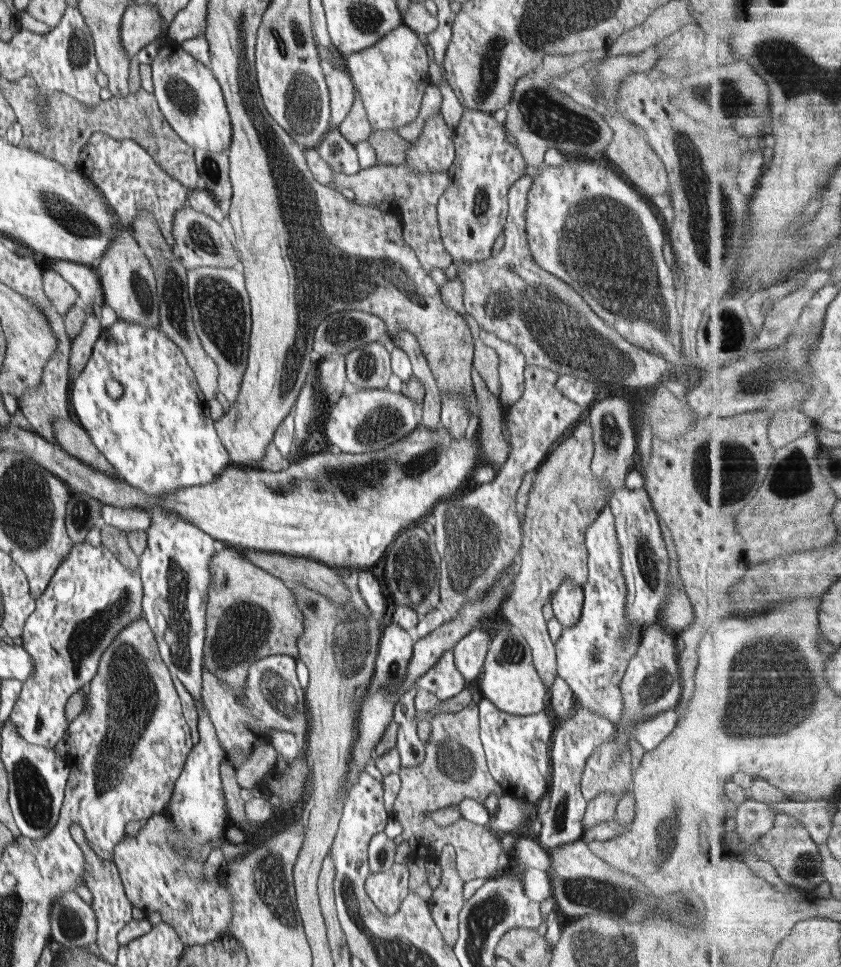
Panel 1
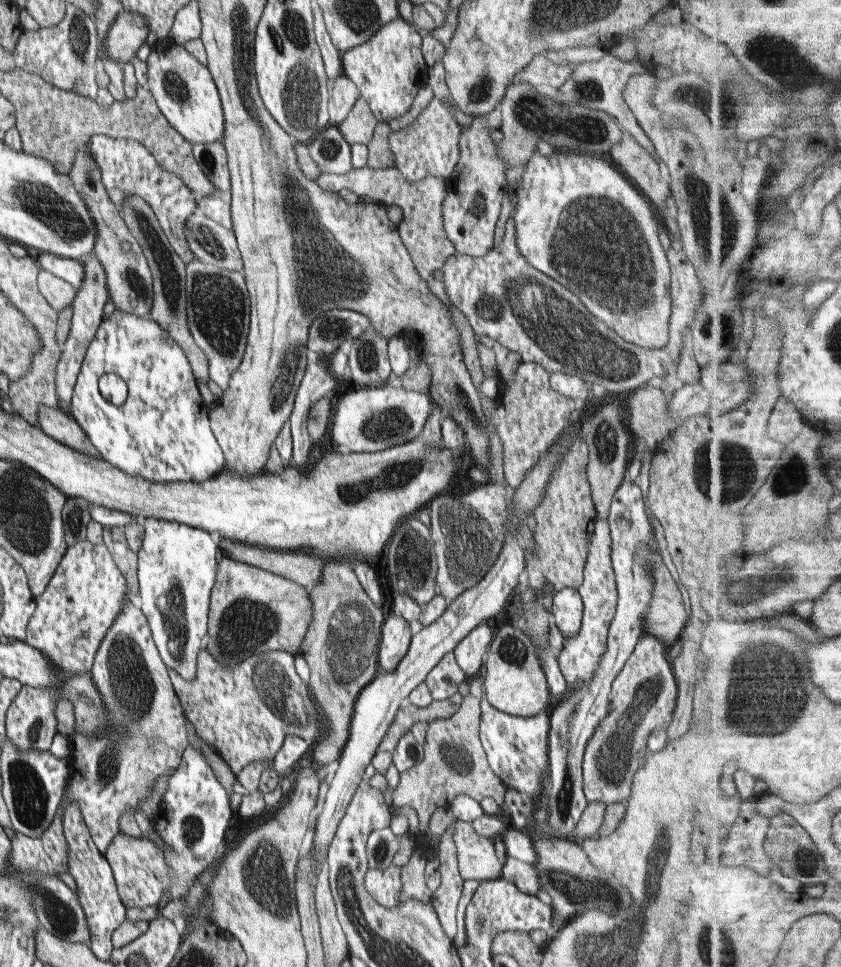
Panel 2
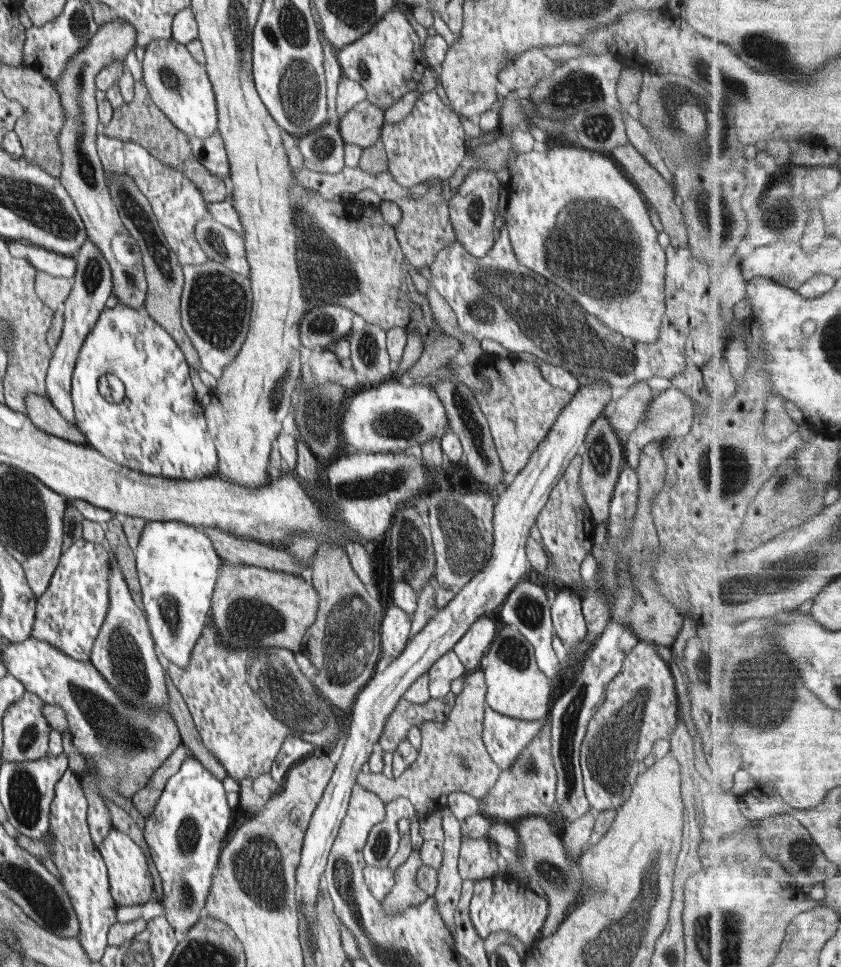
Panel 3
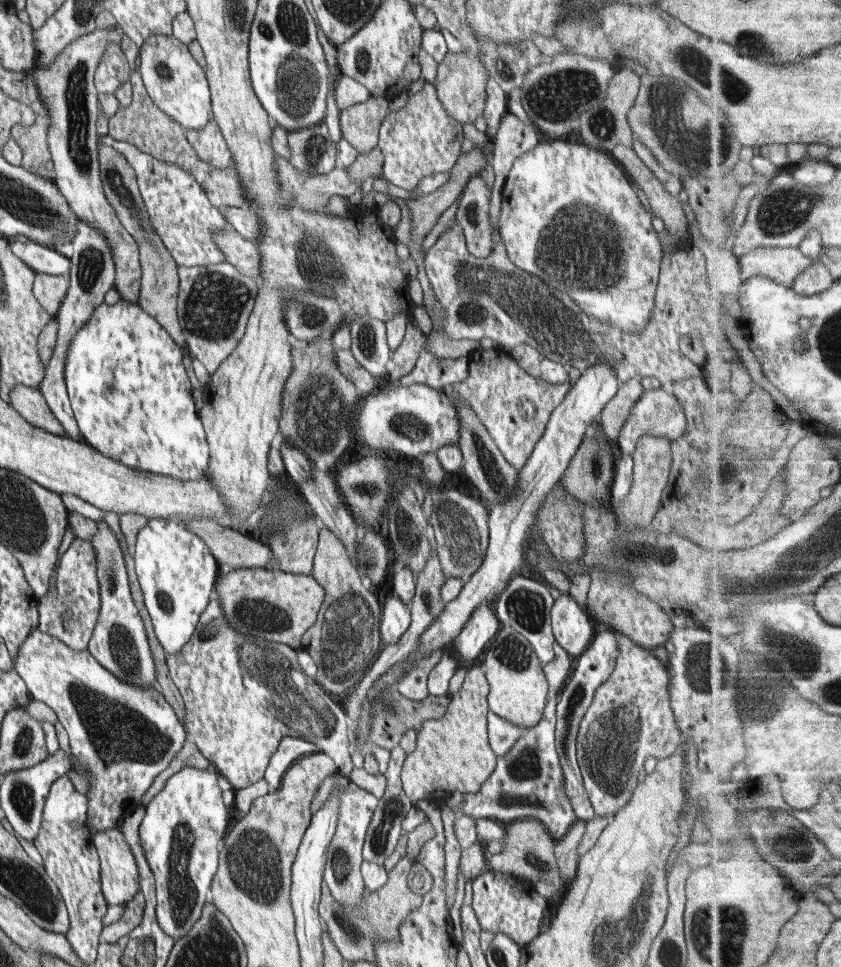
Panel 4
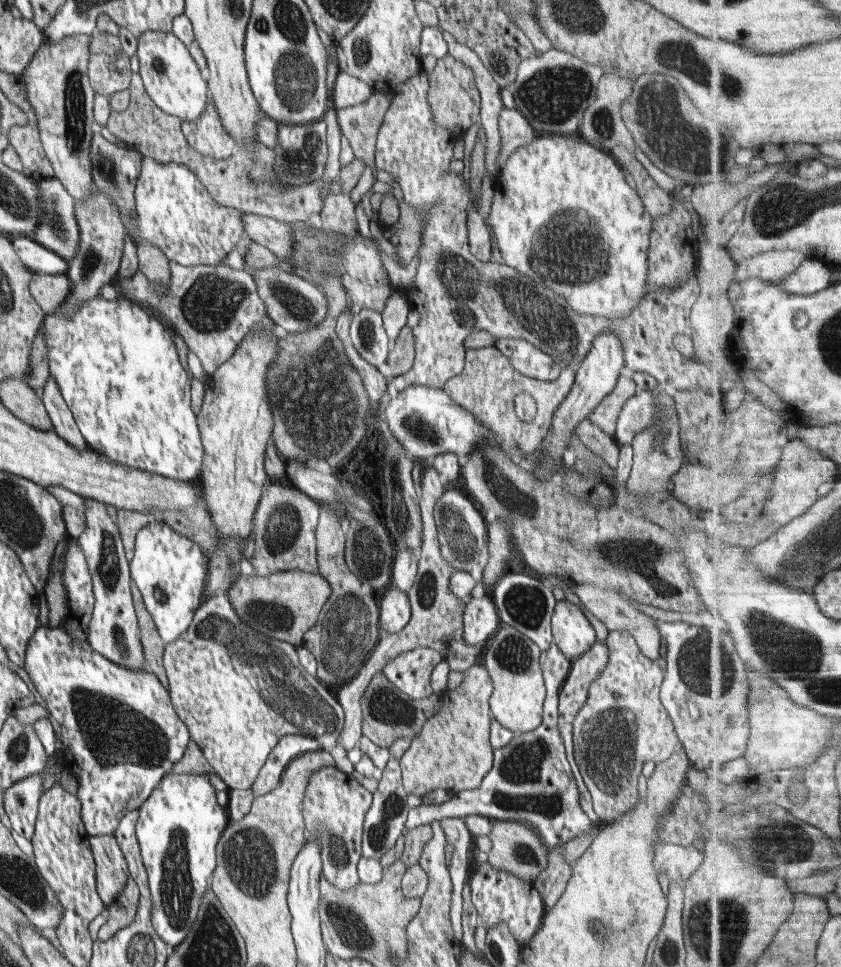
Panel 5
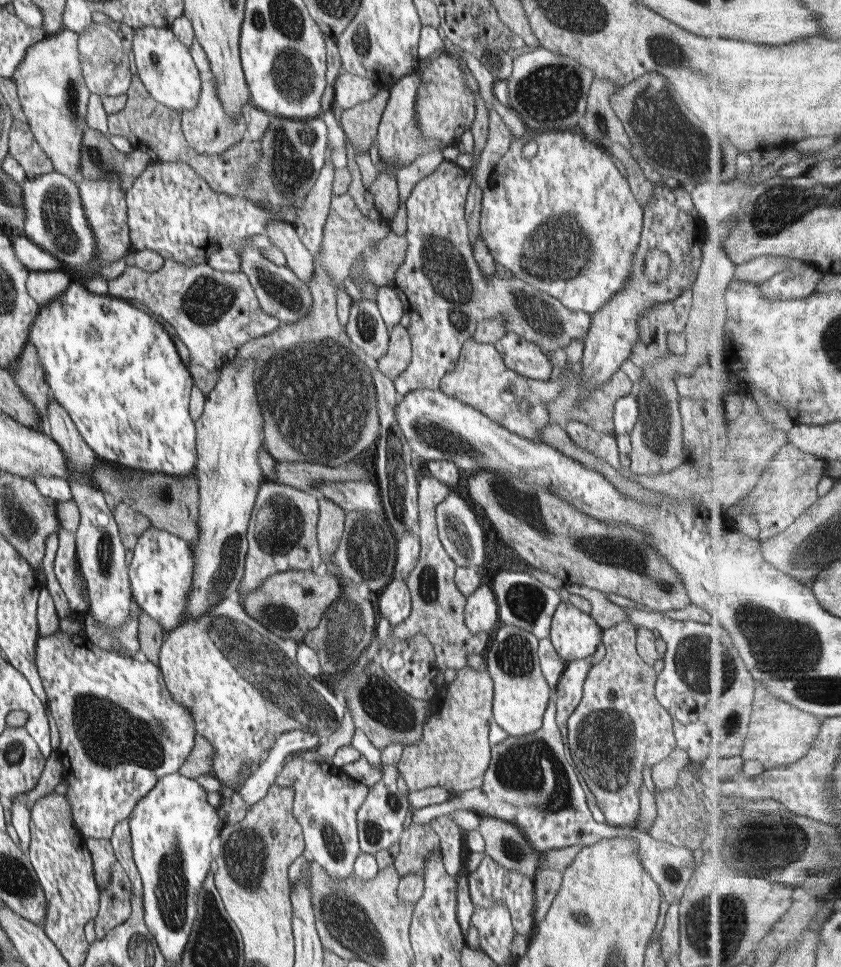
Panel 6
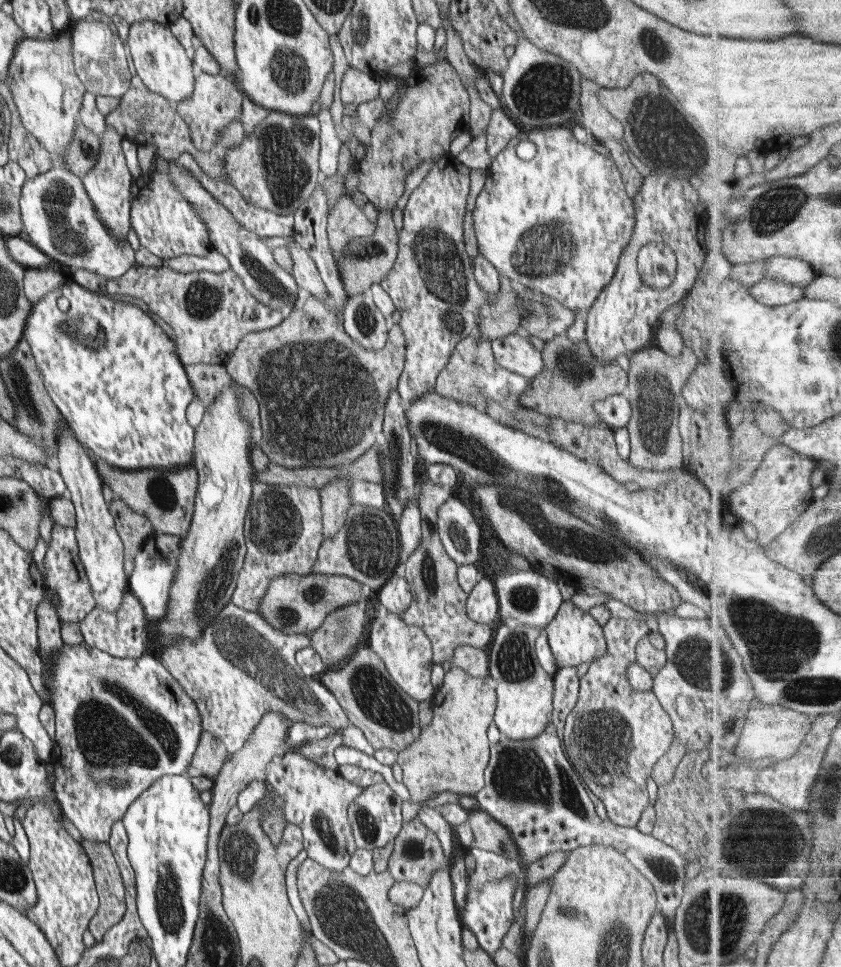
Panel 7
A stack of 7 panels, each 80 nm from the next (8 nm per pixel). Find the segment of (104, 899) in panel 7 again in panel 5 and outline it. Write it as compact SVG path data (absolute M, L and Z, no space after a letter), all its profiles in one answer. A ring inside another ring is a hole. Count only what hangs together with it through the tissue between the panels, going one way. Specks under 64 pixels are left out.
M129 876L125 888L112 904L106 904L109 912L108 921L98 931L98 939L106 941L116 935L121 928L126 928L135 919L139 908L140 889Z

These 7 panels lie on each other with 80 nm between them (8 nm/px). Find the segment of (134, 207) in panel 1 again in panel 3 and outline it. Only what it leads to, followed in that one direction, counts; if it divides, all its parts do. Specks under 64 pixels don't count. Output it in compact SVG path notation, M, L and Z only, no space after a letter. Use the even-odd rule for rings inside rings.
M99 136L96 141L96 148L105 172L127 174L136 183L140 192L149 200L166 242L172 247L180 265L198 265L212 261L206 257L206 252L202 252L194 234L195 224L200 219L210 216L207 203L203 200L203 196L195 184L188 180L184 173L160 162L146 148L132 141Z

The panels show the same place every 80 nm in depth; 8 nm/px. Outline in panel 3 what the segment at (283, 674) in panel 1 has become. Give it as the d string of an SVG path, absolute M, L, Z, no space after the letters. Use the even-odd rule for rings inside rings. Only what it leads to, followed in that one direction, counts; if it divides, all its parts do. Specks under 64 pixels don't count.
M210 610L207 621L205 622L201 637L196 641L194 648L191 652L189 665L186 668L180 668L173 662L165 662L167 674L172 679L173 685L179 688L180 694L184 697L185 703L189 708L193 721L196 725L196 730L199 732L201 743L222 763L222 766L226 769L226 772L240 782L244 780L246 776L251 776L253 780L264 773L271 772L271 766L276 756L280 752L282 743L288 736L294 736L295 738L304 740L309 744L312 744L317 749L317 752L323 754L329 754L342 740L347 738L347 722L344 722L344 717L338 715L335 709L324 699L313 683L306 678L306 675L300 670L298 664L295 661L295 653L286 648L278 648L274 646L256 647L250 650L236 650L235 648L229 648L227 644L221 642L221 638L217 636L215 626L213 625L213 618L211 618Z

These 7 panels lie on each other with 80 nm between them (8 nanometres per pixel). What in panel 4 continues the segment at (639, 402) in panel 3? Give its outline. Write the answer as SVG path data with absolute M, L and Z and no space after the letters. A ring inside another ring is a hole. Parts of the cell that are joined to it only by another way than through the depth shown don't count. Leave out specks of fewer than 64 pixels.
M630 379L620 385L612 400L606 403L597 420L608 439L614 441L621 433L624 423L629 419L632 407L640 400L643 392L640 379Z

